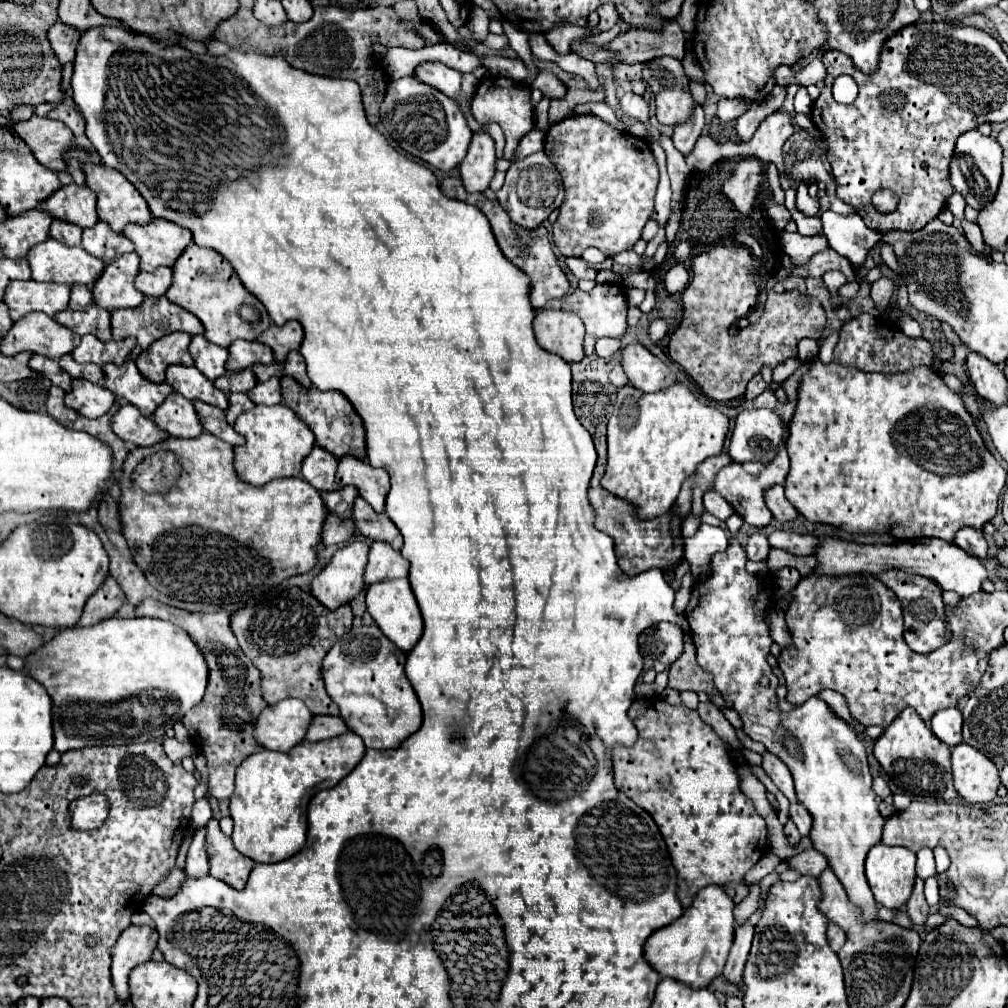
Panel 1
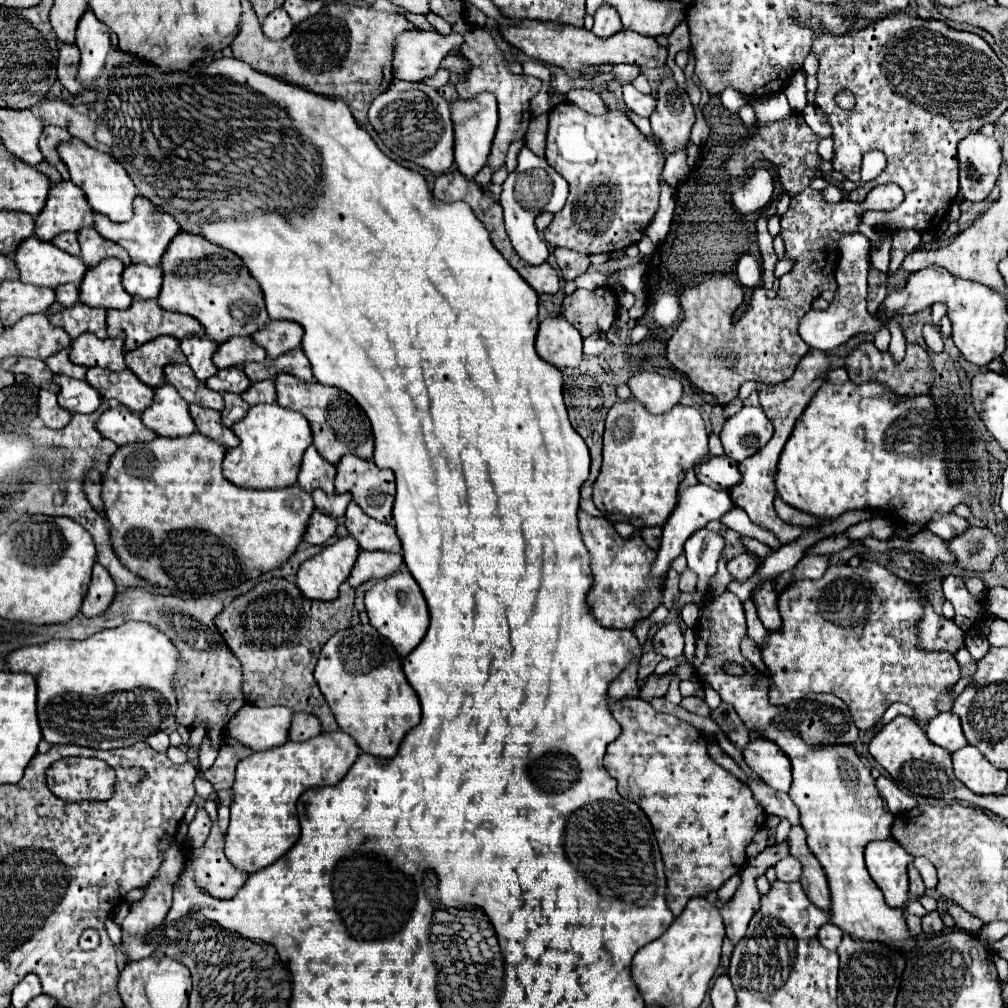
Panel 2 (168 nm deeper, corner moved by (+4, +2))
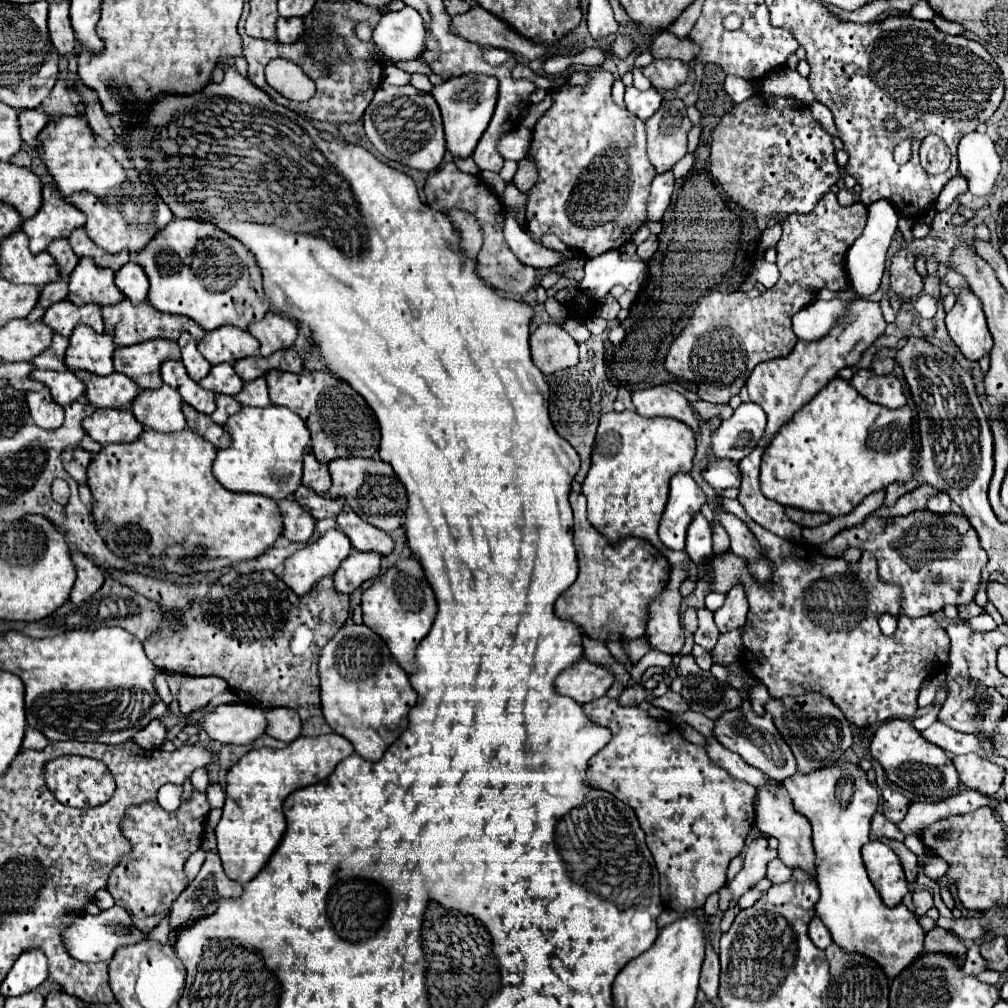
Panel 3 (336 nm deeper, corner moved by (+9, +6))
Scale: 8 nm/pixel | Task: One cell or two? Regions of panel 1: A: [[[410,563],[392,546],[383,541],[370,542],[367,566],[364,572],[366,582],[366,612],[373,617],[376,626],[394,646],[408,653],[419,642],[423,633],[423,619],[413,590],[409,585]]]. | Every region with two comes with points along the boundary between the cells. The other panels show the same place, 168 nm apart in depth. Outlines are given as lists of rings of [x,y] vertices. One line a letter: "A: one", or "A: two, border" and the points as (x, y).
A: two, border (407, 578), (382, 579), (366, 585)

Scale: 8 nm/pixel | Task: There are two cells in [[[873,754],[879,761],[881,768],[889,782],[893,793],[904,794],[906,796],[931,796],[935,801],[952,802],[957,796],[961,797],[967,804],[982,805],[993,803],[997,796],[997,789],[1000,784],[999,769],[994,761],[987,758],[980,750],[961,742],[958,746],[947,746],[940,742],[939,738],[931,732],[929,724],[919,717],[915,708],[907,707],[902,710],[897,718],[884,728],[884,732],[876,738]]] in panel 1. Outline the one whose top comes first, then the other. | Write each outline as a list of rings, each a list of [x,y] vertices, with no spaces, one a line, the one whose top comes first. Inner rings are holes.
[[[907,707],[903,709],[897,715],[897,718],[887,728],[884,728],[884,732],[879,735],[879,738],[876,738],[874,745],[874,757],[887,774],[886,779],[893,793],[904,794],[909,797],[931,796],[935,801],[948,802],[952,802],[958,796],[952,781],[950,746],[940,742],[939,738],[931,732],[929,724],[919,717],[919,713],[915,708]]]
[[[961,742],[950,747],[953,786],[967,804],[993,803],[1000,784],[999,769],[980,750]]]

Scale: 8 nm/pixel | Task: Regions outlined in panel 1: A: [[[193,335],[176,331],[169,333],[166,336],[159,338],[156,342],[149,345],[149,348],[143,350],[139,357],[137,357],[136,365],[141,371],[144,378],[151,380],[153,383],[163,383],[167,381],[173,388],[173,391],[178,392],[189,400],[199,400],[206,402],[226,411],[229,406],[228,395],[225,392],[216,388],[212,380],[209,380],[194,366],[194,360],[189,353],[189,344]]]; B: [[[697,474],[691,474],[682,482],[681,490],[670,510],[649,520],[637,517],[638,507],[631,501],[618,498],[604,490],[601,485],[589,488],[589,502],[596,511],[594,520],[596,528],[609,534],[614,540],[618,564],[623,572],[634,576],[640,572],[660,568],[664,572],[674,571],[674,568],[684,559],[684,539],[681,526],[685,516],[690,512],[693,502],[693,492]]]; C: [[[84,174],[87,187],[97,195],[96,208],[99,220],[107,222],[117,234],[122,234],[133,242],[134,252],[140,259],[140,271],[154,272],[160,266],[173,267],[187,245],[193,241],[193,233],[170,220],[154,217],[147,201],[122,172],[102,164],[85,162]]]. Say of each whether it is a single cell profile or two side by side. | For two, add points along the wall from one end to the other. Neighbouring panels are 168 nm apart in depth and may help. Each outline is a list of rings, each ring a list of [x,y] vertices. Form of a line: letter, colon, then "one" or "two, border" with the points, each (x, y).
A: two, border (193, 365), (169, 365), (165, 371), (166, 380)
B: one
C: two, border (153, 216), (146, 223), (129, 223), (122, 230), (122, 233)

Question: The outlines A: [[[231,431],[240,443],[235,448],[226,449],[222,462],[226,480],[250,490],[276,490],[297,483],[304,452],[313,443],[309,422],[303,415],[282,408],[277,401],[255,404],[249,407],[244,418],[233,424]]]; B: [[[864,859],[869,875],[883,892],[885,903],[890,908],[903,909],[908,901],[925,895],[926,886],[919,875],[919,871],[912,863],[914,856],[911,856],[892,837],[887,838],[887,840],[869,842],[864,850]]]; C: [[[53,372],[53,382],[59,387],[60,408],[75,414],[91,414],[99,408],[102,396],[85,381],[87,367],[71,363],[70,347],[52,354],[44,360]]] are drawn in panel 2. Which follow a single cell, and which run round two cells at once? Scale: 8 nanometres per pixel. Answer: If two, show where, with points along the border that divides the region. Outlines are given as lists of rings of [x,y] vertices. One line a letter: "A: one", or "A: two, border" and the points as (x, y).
A: one
B: two, border (911, 863), (907, 865), (908, 893), (911, 899)
C: two, border (54, 375), (66, 374), (71, 377), (84, 379)

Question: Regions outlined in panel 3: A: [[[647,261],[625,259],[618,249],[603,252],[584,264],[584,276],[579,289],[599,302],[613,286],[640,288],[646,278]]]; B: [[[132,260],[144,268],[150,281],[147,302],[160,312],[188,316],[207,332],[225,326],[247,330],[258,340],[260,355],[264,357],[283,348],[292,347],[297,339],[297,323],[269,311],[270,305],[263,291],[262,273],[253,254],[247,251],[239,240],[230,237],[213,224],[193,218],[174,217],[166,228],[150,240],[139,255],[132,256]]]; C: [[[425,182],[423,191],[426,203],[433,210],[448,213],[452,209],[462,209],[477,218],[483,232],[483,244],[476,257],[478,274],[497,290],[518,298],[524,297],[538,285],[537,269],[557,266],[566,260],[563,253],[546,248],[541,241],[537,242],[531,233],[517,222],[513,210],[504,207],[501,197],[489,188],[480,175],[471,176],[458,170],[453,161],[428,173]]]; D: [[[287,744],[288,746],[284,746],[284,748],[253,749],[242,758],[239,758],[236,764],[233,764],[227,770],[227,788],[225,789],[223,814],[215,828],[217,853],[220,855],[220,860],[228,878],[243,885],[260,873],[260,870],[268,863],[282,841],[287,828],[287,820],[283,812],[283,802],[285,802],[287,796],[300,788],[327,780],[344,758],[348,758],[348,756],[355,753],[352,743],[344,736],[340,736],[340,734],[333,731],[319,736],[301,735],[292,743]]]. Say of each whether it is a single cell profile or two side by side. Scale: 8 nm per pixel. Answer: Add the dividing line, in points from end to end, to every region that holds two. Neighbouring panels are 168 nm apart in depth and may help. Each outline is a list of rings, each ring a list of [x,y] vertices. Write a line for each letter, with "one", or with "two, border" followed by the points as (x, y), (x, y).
A: one
B: two, border (269, 311), (260, 319), (254, 321), (247, 329)
C: two, border (506, 208), (503, 214), (501, 230), (503, 240), (523, 263), (537, 268)
D: one

